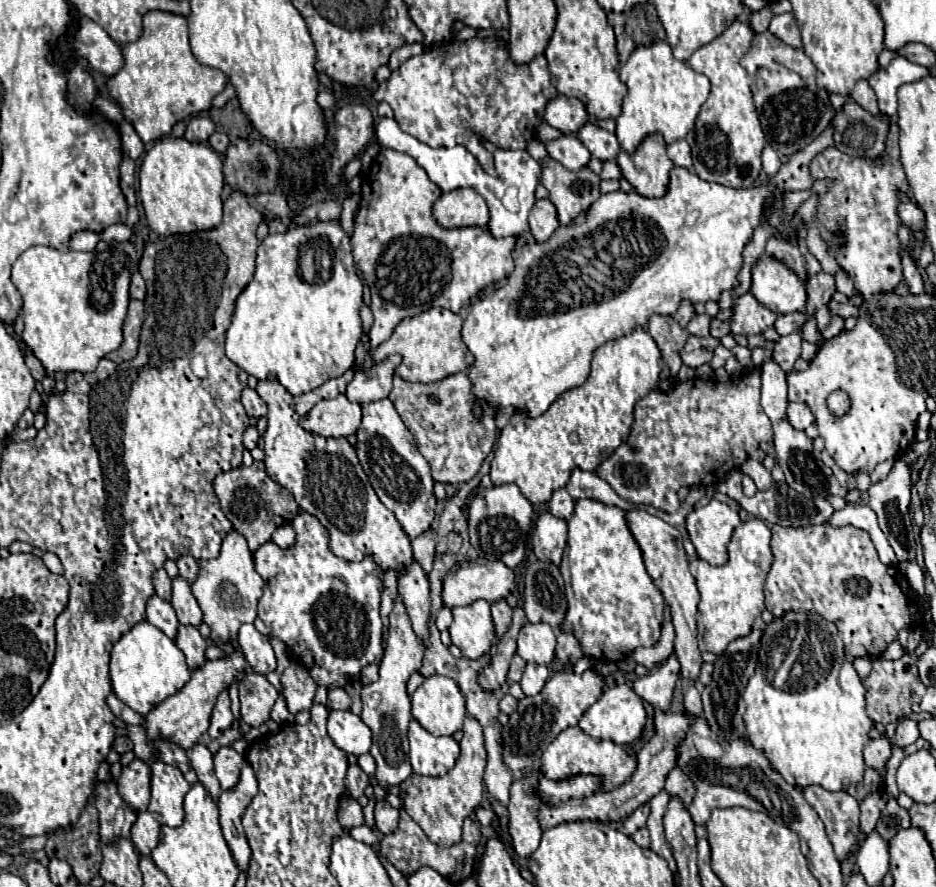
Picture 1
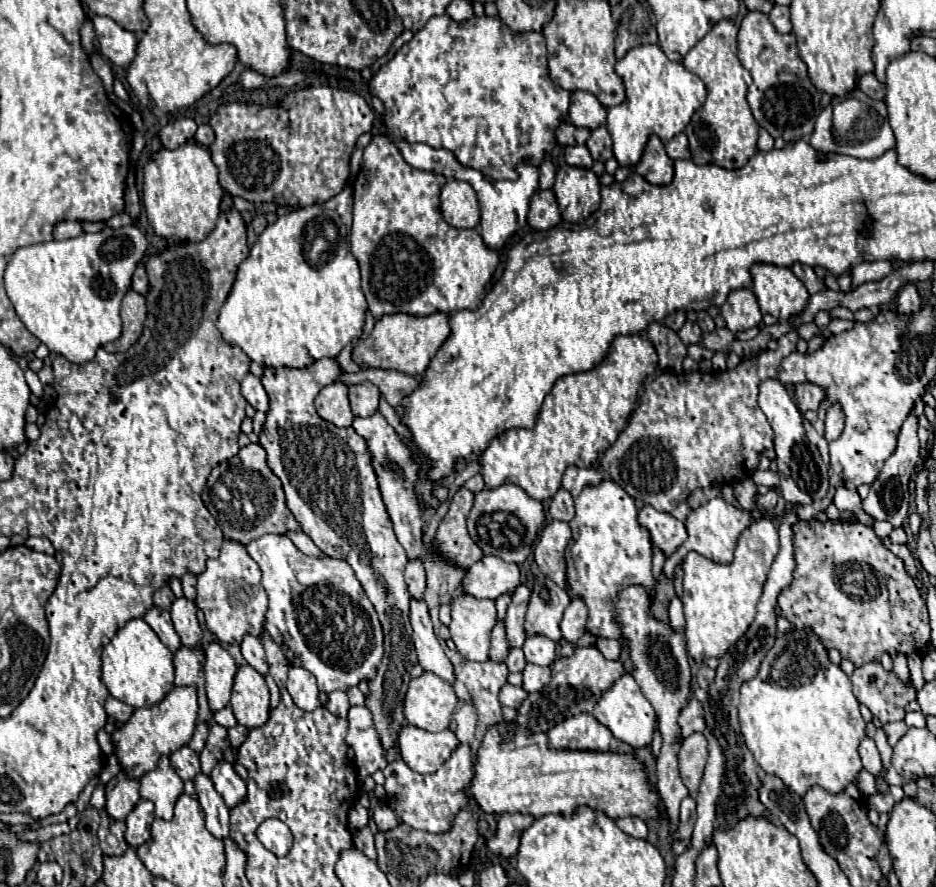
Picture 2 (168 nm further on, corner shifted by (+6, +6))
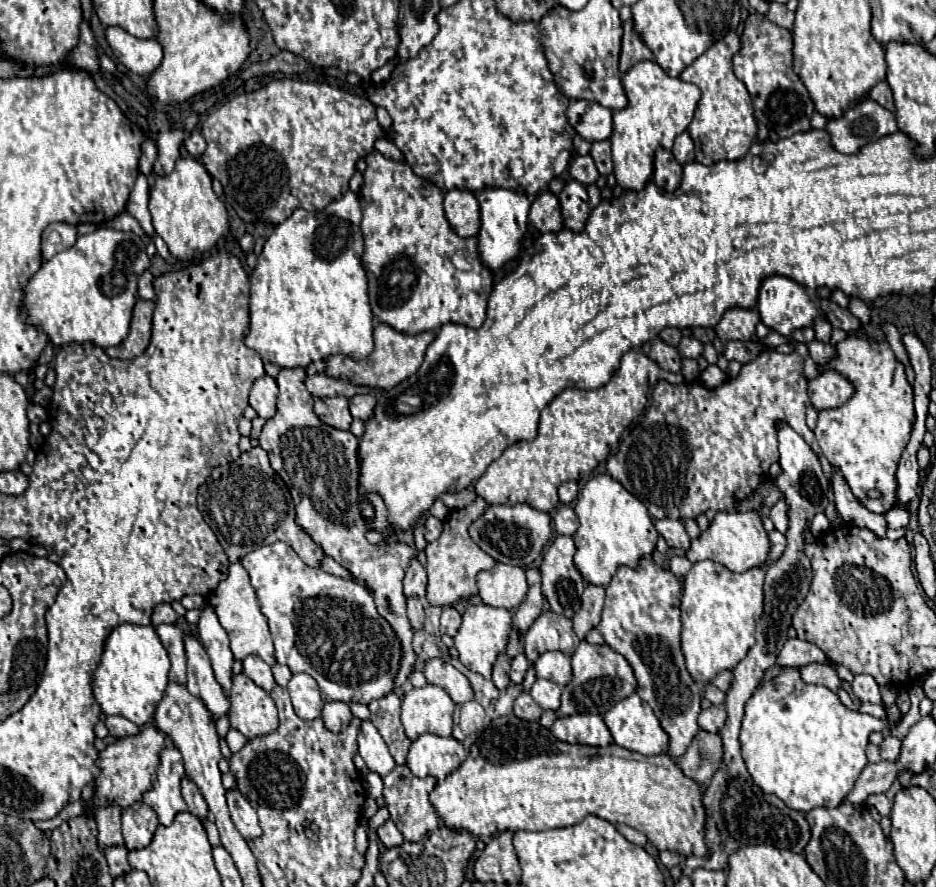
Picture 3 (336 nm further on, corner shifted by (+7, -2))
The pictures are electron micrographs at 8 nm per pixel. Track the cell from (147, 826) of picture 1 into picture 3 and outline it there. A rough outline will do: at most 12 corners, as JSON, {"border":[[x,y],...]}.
{"border":[[144,802],[122,812],[128,850],[146,848],[158,828]]}

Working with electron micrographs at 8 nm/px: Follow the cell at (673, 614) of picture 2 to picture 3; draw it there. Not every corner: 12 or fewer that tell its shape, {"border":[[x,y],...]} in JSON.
{"border":[[674,556],[670,572],[682,582],[690,564],[684,556]]}

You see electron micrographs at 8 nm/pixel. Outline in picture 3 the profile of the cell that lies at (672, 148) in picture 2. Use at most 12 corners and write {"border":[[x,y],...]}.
{"border":[[688,132],[674,140],[672,154],[682,166],[694,162]]}

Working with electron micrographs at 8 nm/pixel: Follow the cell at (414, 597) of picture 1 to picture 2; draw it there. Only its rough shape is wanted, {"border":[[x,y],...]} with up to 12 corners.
{"border":[[411,600],[411,626],[421,668],[455,680],[423,600]]}

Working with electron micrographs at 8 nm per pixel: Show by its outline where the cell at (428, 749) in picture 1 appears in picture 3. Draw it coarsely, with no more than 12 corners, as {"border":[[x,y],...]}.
{"border":[[422,734],[406,766],[444,780],[464,760],[456,738]]}

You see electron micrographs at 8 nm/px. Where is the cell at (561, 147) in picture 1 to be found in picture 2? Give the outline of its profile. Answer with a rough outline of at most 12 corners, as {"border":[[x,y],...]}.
{"border":[[567,146],[565,162],[591,168],[593,158],[587,146]]}

